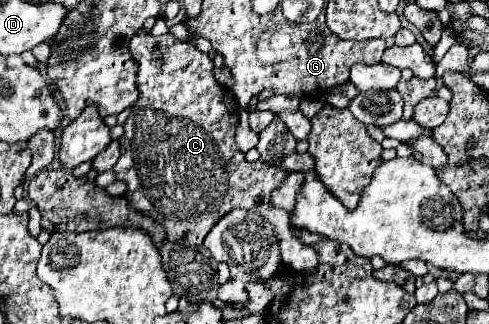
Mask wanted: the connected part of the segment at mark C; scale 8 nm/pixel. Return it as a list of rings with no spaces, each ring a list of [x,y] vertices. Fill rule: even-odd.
[[[139,29],[131,37],[129,51],[131,55],[135,55],[135,61],[139,65],[137,89],[141,93],[141,99],[131,105],[131,115],[123,125],[125,133],[119,139],[121,157],[113,167],[115,179],[127,185],[127,203],[135,211],[147,213],[149,217],[155,217],[155,221],[163,223],[165,233],[171,241],[185,239],[191,245],[201,245],[211,227],[231,209],[255,211],[265,217],[275,229],[275,237],[279,237],[281,259],[285,261],[285,265],[291,265],[291,269],[297,271],[311,271],[313,267],[317,267],[317,253],[293,235],[293,231],[289,229],[287,213],[275,209],[269,203],[271,191],[279,187],[287,171],[283,171],[281,167],[271,167],[263,161],[249,163],[237,149],[235,127],[239,123],[239,105],[235,97],[231,99],[231,93],[215,81],[211,57],[197,51],[191,43],[173,37],[171,33],[153,37],[145,29]]]

